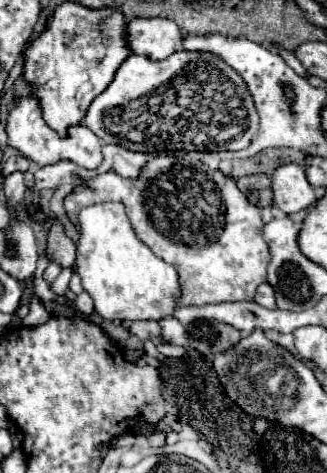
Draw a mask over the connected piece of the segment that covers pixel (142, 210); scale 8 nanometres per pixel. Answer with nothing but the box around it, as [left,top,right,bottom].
[65,153,269,305]

